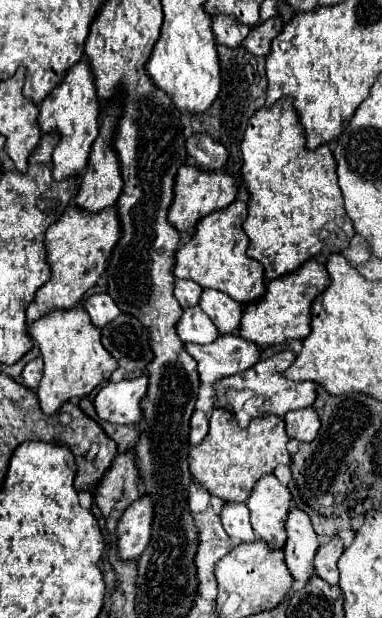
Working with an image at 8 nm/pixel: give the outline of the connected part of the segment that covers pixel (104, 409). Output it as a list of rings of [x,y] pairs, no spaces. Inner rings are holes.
[[[147,376],[107,382],[95,396],[95,410],[101,420],[113,424],[135,424],[141,420],[141,400],[147,392]]]

